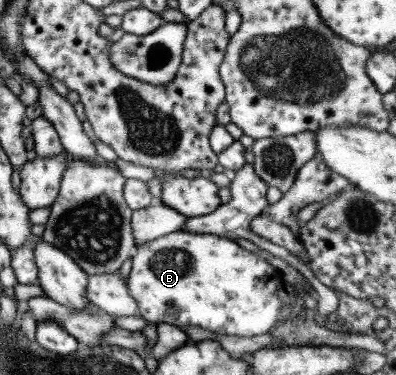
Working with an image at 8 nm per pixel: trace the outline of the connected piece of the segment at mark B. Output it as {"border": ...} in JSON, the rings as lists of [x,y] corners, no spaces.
{"border":[[[176,231],[136,246],[129,262],[126,290],[138,306],[137,315],[150,323],[200,326],[216,334],[246,338],[268,333],[278,319],[288,318],[288,311],[292,309],[282,308],[276,296],[276,289],[280,289],[277,271],[258,254],[222,236]]]}

